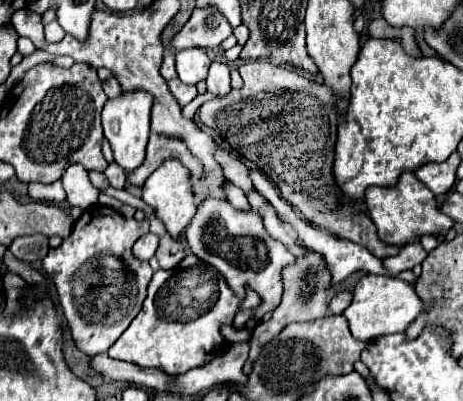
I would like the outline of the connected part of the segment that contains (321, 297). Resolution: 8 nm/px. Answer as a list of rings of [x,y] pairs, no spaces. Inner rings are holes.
[[[309,253],[307,257],[299,257],[295,265],[291,267],[285,267],[283,269],[283,301],[281,305],[273,311],[271,319],[267,321],[261,321],[255,331],[253,331],[253,337],[251,337],[251,353],[249,353],[249,359],[247,363],[243,365],[243,373],[249,375],[251,369],[253,369],[253,361],[257,361],[257,357],[261,355],[263,347],[267,343],[271,343],[277,333],[291,325],[291,323],[305,323],[305,321],[315,321],[315,319],[321,319],[325,313],[327,313],[327,295],[329,295],[329,281],[331,281],[331,273],[329,269],[323,265],[325,261],[321,259],[319,253]]]

